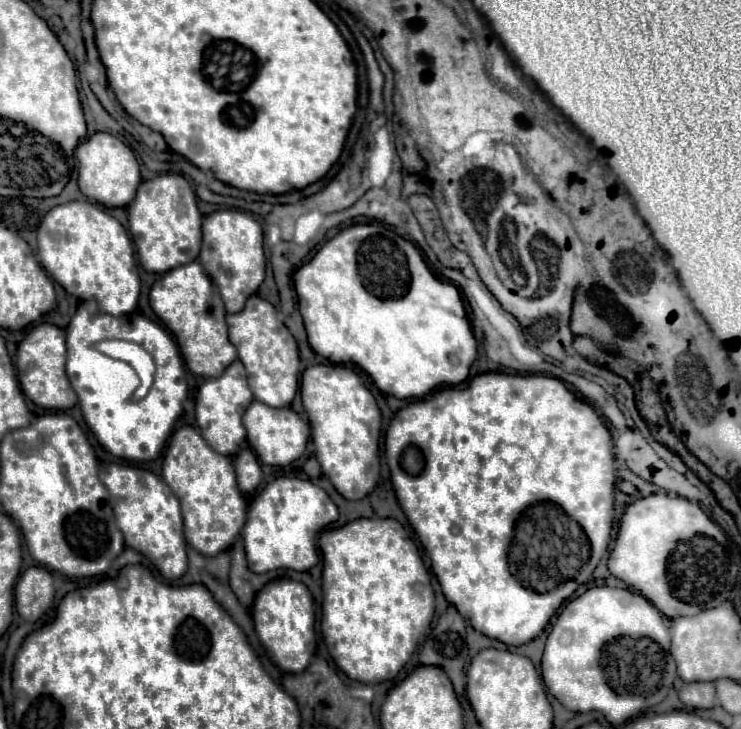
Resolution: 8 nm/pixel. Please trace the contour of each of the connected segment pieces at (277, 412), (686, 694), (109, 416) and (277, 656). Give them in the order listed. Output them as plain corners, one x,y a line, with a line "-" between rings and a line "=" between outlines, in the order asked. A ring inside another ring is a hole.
254,400
246,408
242,422
246,426
250,446
256,450
260,462
264,462
264,464
288,466
294,460
298,460
306,450
306,444
310,438
310,426
292,408
272,408
272,406
266,406
266,404
=
692,682
680,688
680,700
690,708
714,708
716,688
714,682
=
86,300
78,306
66,328
66,344
68,344
68,364
66,374
74,392
78,394
80,408
86,424
96,434
98,442
116,458
124,458
128,462
152,462
166,448
166,440
174,432
174,424
182,412
182,402
188,394
188,384
184,378
184,364
178,354
174,340
168,336
164,326
144,318
144,315
126,314
126,316
110,316
102,314
94,300
-
120,338
128,342
140,344
150,352
156,364
156,376
150,392
138,400
130,402
130,378
122,378
122,360
106,358
102,352
94,348
100,340
=
274,580
268,582
256,596
252,618
256,626
256,634
260,636
264,648
270,658
284,672
304,672
314,650
316,650
316,634
314,634
314,610
312,596
302,582
296,580

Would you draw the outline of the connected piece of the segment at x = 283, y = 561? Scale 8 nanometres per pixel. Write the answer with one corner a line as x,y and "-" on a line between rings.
276,478
250,504
244,526
246,558
252,572
270,572
278,568
310,570
318,564
316,536
322,528
338,520
338,508
320,486
298,478

